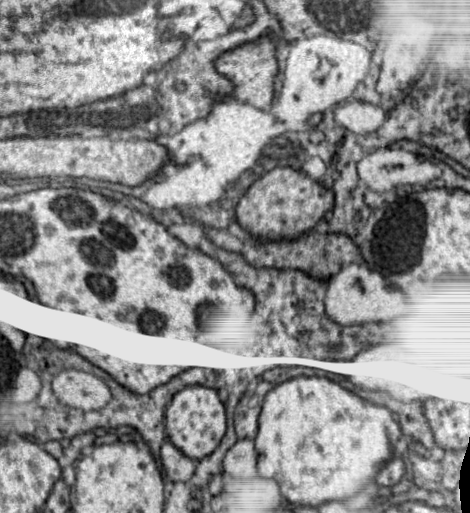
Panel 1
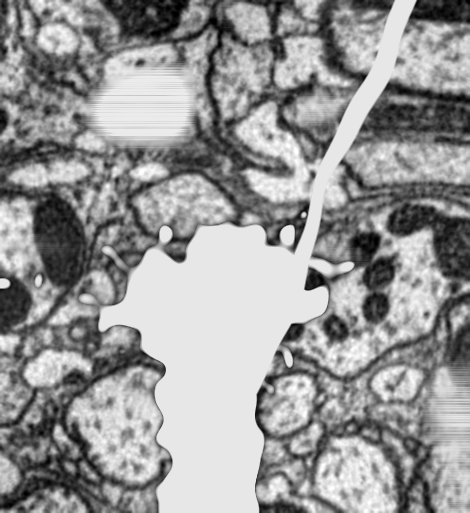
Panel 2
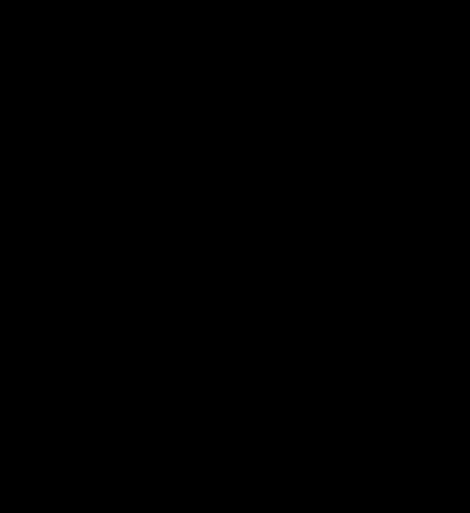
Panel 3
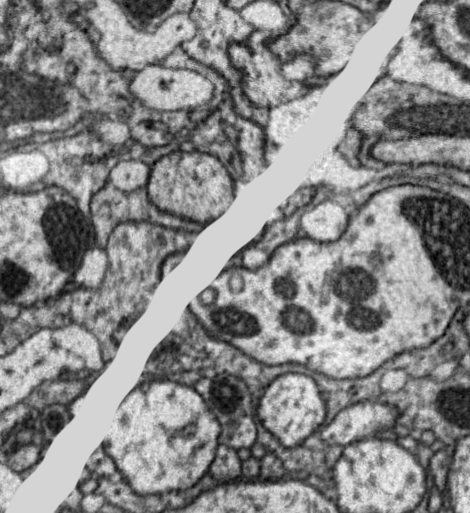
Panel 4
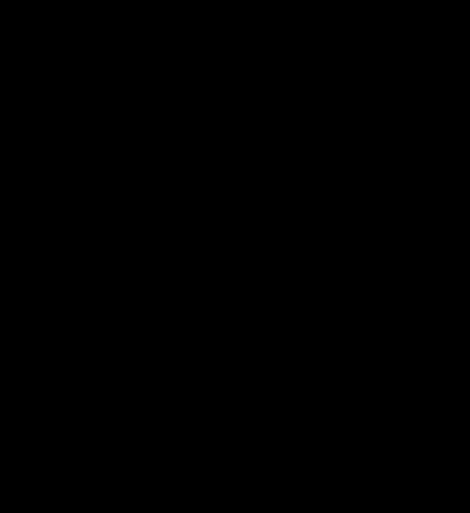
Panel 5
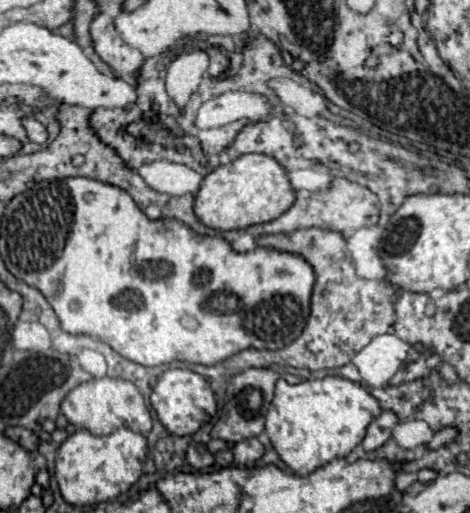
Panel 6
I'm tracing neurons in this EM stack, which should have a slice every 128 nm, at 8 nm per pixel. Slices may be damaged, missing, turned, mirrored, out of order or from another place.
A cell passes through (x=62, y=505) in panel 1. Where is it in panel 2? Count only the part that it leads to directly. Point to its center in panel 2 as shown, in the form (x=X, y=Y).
(x=417, y=505)

